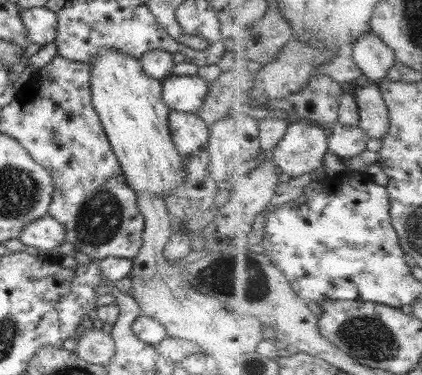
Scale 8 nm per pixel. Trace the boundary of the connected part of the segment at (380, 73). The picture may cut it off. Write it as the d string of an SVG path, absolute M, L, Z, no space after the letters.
M362 34L353 43L352 59L362 72L362 81L380 84L395 65L395 52L378 35Z

